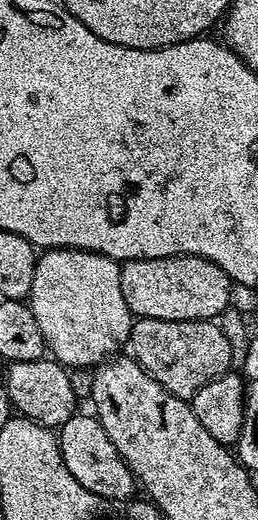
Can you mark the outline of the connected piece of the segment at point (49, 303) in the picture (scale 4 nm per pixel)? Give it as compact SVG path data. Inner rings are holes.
M52 248L43 251L35 259L28 303L37 324L40 325L40 334L44 338L49 355L70 370L90 370L109 361L119 351L117 348L121 344L123 347L129 341L130 328L135 322L135 317L131 316L128 310L128 302L124 302L124 290L120 290L119 261L79 248Z

